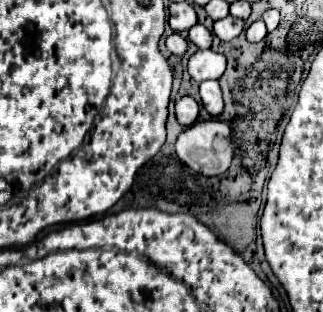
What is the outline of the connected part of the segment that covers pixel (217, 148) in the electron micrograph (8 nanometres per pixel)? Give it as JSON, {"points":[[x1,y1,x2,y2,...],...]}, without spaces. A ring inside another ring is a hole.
{"points":[[204,120,186,128,176,142,178,158,202,176,220,176,234,156,232,134,222,120]]}

